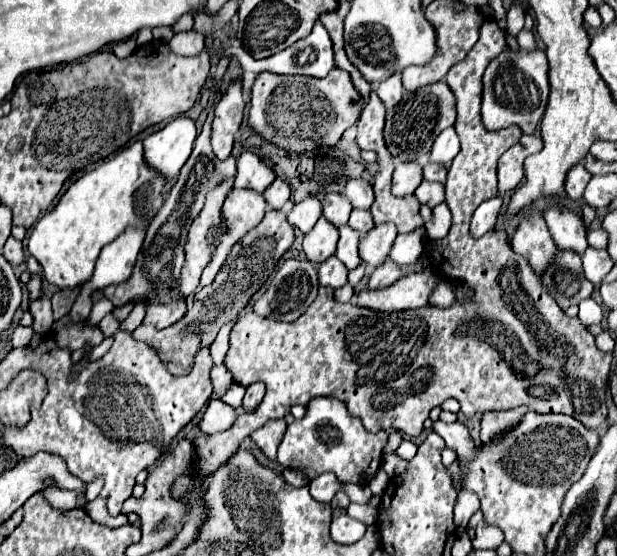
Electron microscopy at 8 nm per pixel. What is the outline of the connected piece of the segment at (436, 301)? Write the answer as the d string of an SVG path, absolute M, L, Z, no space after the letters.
M439 282L433 288L433 292L429 294L429 304L433 304L433 306L451 306L453 300L455 300L455 294L453 294L449 282Z

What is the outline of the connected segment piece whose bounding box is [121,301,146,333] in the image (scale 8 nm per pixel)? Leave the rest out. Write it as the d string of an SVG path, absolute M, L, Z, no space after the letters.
M138 302L135 304L129 316L121 323L121 329L132 333L142 324L146 313L146 302Z

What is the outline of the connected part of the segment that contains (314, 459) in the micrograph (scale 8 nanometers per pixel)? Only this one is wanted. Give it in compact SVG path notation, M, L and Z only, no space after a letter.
M313 398L301 420L287 426L283 442L277 450L277 462L283 468L299 468L309 478L323 472L333 472L341 482L369 484L381 466L381 450L387 444L387 434L371 434L363 428L361 420L351 416L345 404L337 398Z

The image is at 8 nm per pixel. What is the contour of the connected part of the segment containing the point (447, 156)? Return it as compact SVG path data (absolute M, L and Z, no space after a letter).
M451 126L451 128L445 128L437 136L437 140L435 140L433 148L431 148L429 160L439 162L439 164L447 164L457 156L457 152L459 152L459 138L457 138L455 128Z

